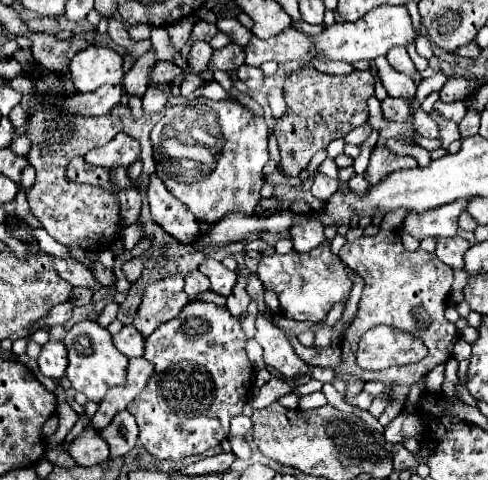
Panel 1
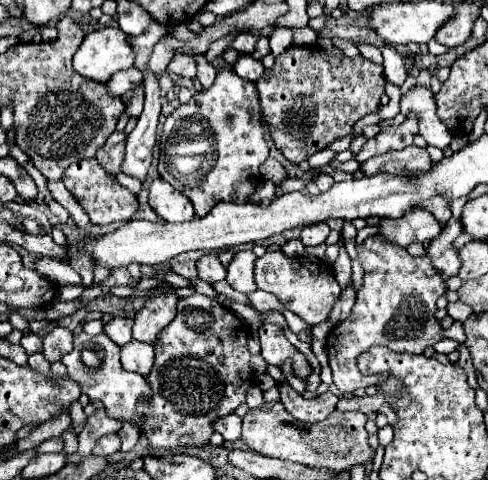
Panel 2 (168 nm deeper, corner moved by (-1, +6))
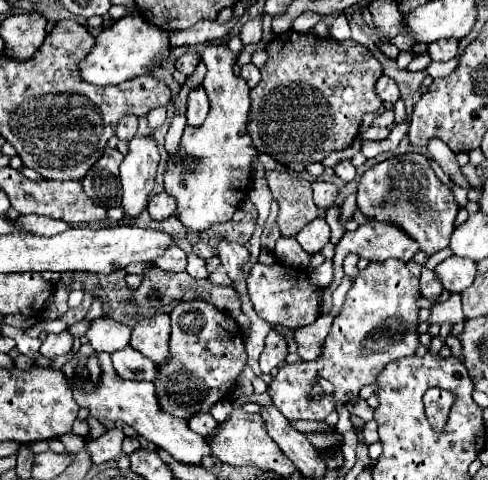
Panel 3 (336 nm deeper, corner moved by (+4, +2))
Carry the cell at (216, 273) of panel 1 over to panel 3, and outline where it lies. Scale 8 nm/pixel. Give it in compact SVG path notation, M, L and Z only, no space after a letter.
M194 252L188 254L188 266L186 272L192 278L208 278L208 270L206 270L206 262L202 258L198 258Z

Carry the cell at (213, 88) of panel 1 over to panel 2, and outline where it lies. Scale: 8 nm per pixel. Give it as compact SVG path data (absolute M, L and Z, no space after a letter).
M177 54L173 56L173 60L167 66L167 72L173 72L181 78L195 78L197 70L195 70L195 60L187 54Z

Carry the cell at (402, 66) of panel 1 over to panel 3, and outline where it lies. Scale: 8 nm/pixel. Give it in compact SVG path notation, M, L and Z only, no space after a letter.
M384 74L384 76L380 76L380 80L376 82L376 94L380 96L382 102L396 104L396 100L398 100L398 86L394 84L392 78L388 78L388 76Z

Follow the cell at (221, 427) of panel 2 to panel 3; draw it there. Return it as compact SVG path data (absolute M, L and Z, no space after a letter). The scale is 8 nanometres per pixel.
M198 412L196 416L192 416L192 420L188 420L188 424L190 424L190 430L200 436L210 436L218 428L218 422L208 412Z

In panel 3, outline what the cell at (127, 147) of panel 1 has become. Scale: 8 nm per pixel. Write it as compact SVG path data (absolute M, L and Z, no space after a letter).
M106 148L102 158L88 170L88 174L82 180L82 186L88 198L92 198L94 204L106 210L120 206L122 202L120 176L118 176L118 166L122 160L124 156L118 150Z

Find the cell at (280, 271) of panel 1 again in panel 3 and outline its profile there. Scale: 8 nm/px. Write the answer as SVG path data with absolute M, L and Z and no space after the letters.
M258 262L252 268L246 282L248 282L248 296L254 304L256 314L272 326L280 324L286 328L300 328L312 324L320 316L322 290L308 282L308 274L304 270L288 268L278 262L272 266L264 266Z

